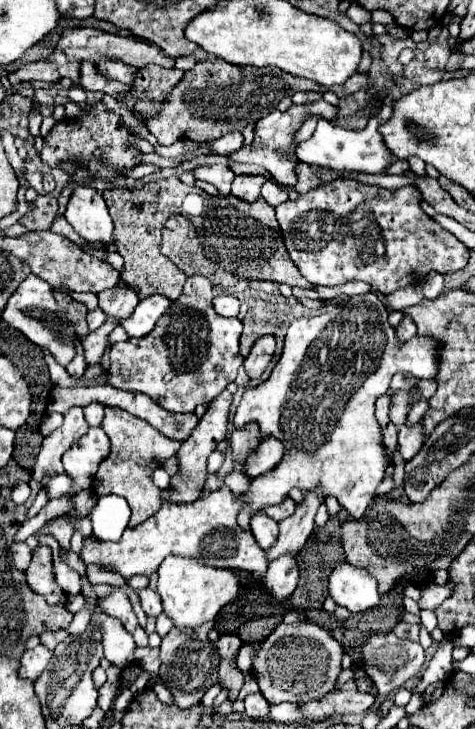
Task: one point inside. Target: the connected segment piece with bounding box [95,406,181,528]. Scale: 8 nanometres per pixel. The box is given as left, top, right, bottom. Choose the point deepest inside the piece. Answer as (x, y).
(136, 447)

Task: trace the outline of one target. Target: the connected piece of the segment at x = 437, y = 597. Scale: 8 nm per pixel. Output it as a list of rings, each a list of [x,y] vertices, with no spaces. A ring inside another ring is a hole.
[[[437,584],[423,586],[421,598],[419,598],[419,608],[421,610],[435,610],[449,594],[451,594],[451,584],[447,584],[447,586],[437,586]]]

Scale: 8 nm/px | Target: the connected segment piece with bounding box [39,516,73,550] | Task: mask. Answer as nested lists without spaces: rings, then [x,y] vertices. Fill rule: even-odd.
[[[59,516],[59,518],[49,520],[39,532],[45,532],[45,534],[55,536],[55,538],[59,540],[59,544],[61,544],[65,550],[69,550],[69,542],[71,542],[71,534],[73,534],[73,530],[67,526],[65,518],[67,518],[67,516]]]

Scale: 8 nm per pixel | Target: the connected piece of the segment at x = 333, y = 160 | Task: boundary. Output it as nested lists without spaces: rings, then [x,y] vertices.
[[[383,104],[379,114],[371,118],[371,122],[363,130],[343,130],[341,126],[331,126],[329,120],[319,120],[315,134],[301,142],[295,150],[297,158],[301,162],[309,162],[313,166],[327,166],[335,170],[355,170],[355,172],[367,172],[367,174],[381,174],[391,164],[391,154],[387,154],[383,137],[379,135],[379,126],[391,118],[391,104]]]

